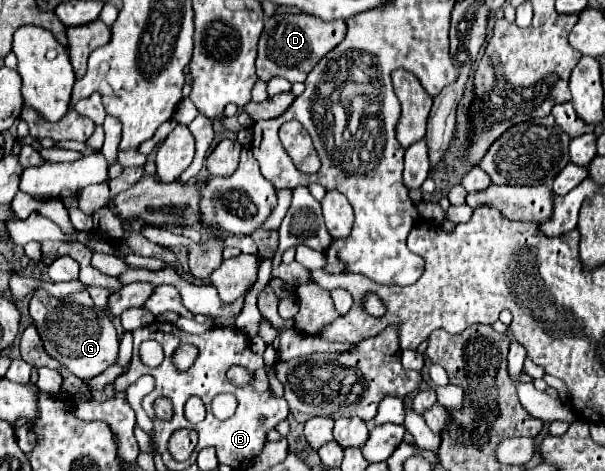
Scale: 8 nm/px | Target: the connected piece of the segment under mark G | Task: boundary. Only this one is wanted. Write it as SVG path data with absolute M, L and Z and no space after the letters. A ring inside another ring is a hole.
M37 288L29 302L29 314L39 330L47 354L59 364L67 366L75 376L91 380L117 362L119 340L115 326L107 312L93 304L89 292L75 292L65 298L55 298L43 288Z

